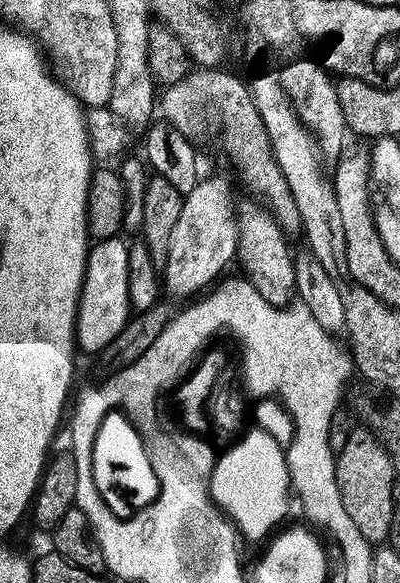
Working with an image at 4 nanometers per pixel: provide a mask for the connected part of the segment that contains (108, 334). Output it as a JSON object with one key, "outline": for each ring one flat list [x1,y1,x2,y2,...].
{"outline":[[121,237,109,238,103,242,95,241,86,252,86,266,82,276,82,286,78,293,78,311,74,315,74,341,77,349,86,354,101,355,103,350,120,336,120,332,132,317,128,300,128,256,130,246,122,243]]}

